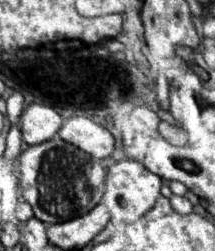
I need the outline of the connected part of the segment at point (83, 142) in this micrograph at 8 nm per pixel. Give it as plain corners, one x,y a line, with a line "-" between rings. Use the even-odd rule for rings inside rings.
71,116
63,120
57,134
61,140
81,148
93,158
107,158
115,144
111,134
87,116

